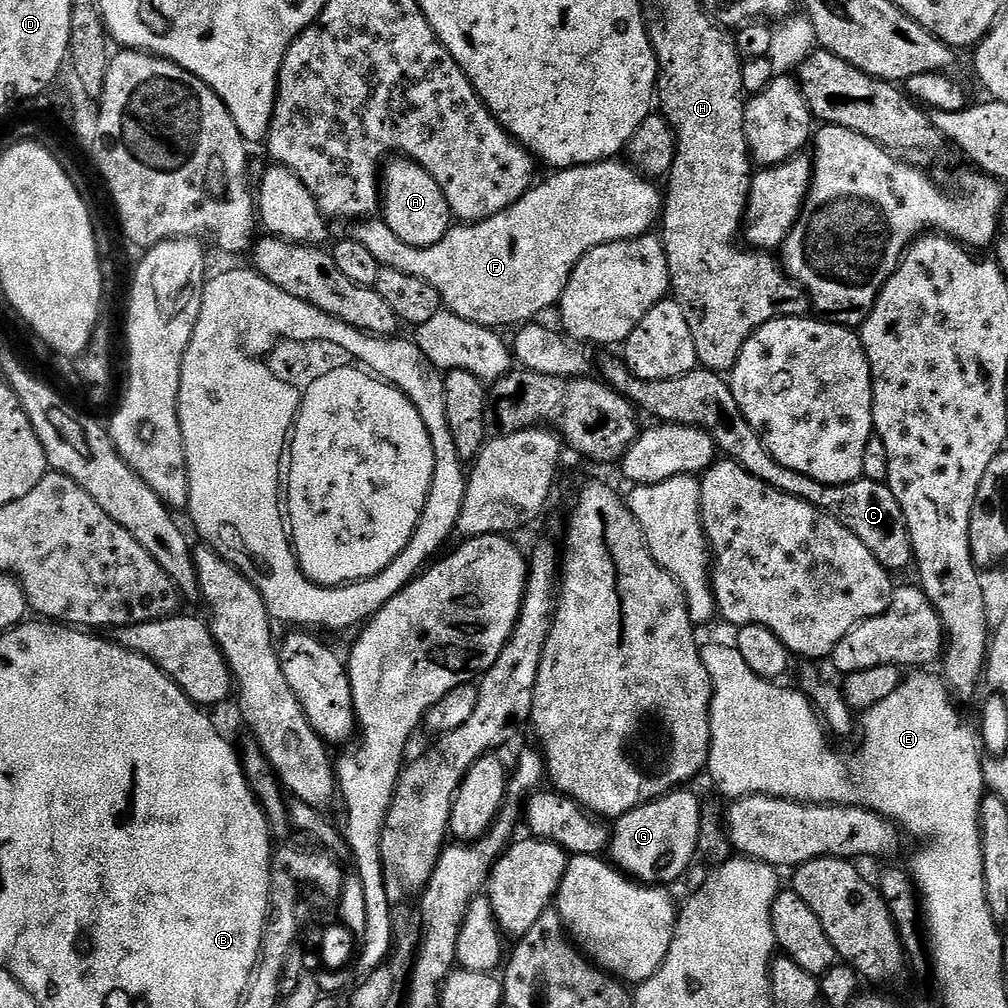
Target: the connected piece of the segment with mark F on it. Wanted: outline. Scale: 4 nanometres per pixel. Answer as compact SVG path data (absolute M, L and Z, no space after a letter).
M619 159L600 160L597 164L583 164L577 168L561 168L553 171L544 181L533 183L530 191L518 202L503 208L485 220L460 222L448 229L442 242L419 248L402 242L383 218L365 218L350 232L351 239L362 242L381 268L398 270L398 274L410 274L410 278L422 278L434 290L438 290L440 303L468 322L478 326L503 330L511 324L523 326L535 321L539 312L555 309L560 295L566 290L566 282L574 266L590 250L619 240L633 240L653 231L652 223L662 216L662 192L655 188L649 177L639 173L631 164Z

